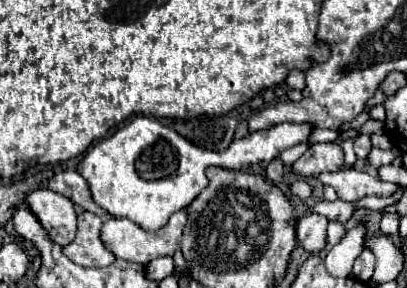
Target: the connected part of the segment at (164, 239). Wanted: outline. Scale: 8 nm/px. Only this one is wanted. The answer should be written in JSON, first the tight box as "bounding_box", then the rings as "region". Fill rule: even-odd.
{"bounding_box":[103,210,187,264],"region":[[[185,210],[173,214],[169,218],[169,222],[161,228],[161,230],[155,230],[155,232],[147,232],[143,230],[141,226],[133,224],[131,220],[127,218],[109,218],[105,224],[103,224],[103,244],[117,256],[117,258],[123,258],[123,260],[129,260],[129,262],[137,262],[137,264],[149,264],[149,260],[155,260],[159,256],[173,256],[173,252],[177,250],[179,246],[179,238],[181,238],[181,230],[187,222],[187,216],[185,216]]]}

